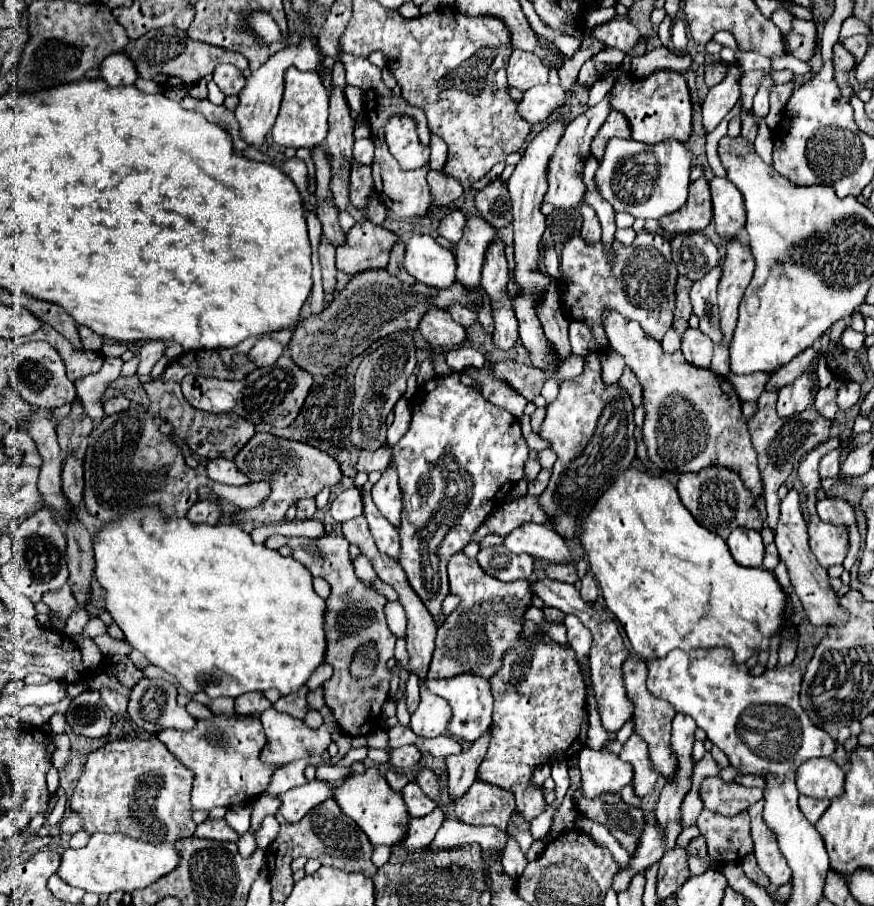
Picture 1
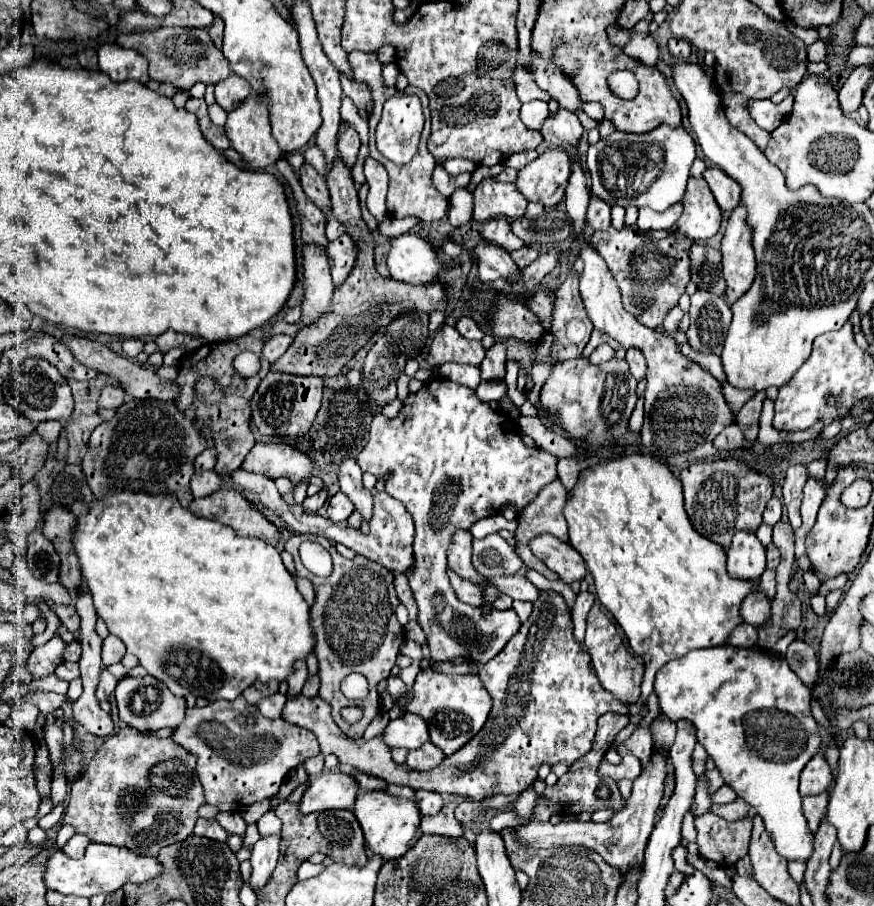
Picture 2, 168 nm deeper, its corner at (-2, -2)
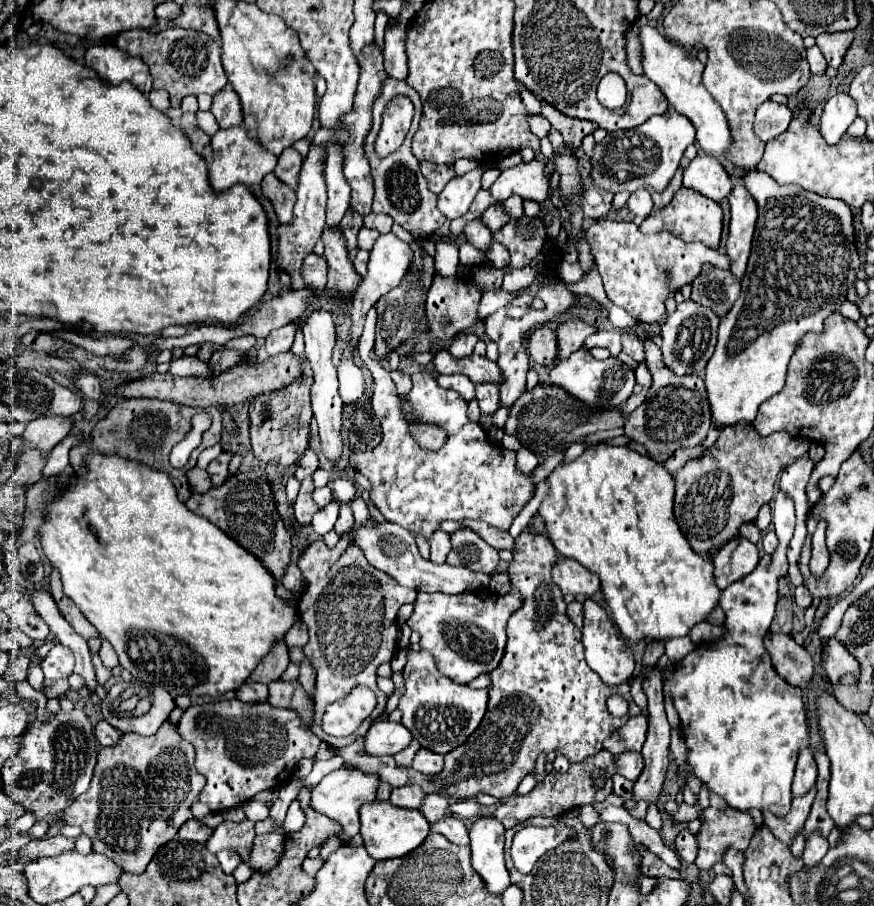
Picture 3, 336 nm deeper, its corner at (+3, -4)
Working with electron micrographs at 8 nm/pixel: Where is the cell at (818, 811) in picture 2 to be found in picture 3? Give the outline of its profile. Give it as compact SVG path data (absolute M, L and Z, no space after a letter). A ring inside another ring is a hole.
M816 789L808 791L802 797L794 797L792 809L790 809L790 813L786 817L776 817L776 815L770 815L770 811L764 811L764 825L770 827L770 831L780 841L790 845L792 839L804 829L804 823L808 819L808 813L810 813L814 797L816 797Z

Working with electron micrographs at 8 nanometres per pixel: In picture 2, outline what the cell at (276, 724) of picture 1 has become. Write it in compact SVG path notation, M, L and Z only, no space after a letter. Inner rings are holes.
M275 693L271 697L265 697L263 701L259 701L257 709L265 715L265 717L281 717L281 711L283 711L283 705L285 705L287 697L283 693Z

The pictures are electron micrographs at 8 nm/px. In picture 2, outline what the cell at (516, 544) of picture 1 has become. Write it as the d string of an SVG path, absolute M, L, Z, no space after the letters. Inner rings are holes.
M553 535L535 537L529 543L529 549L567 585L573 581L583 581L587 575L583 557L569 543L563 543Z

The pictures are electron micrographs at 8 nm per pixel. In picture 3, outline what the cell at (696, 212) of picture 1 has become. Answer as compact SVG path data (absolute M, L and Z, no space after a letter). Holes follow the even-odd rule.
M682 187L674 195L672 203L666 209L662 209L662 211L646 217L639 226L639 230L644 234L670 231L670 233L678 235L682 241L700 241L706 247L716 249L718 243L720 243L720 235L722 235L722 217L724 217L724 213L722 213L722 207L718 203L714 203L712 199L706 199L704 195L700 195L694 189Z

